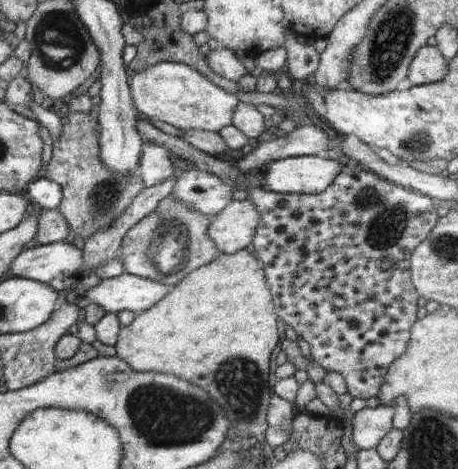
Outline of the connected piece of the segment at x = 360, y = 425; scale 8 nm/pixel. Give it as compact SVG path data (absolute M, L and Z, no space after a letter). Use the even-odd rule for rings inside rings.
M379 405L375 408L365 406L354 412L352 419L352 438L361 450L376 448L387 433L394 429L395 409Z

